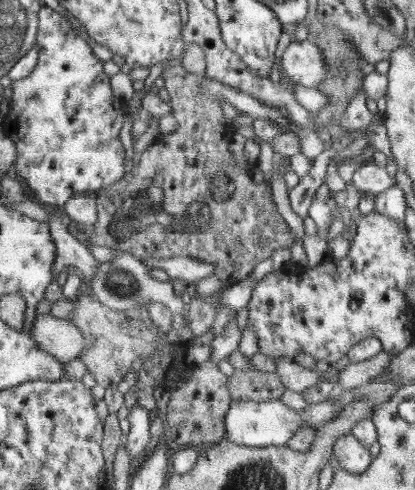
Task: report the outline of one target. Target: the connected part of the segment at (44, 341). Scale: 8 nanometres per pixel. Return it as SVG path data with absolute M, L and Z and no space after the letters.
M50 313L40 314L36 319L34 335L39 346L64 363L80 359L88 352L87 335L81 327Z

